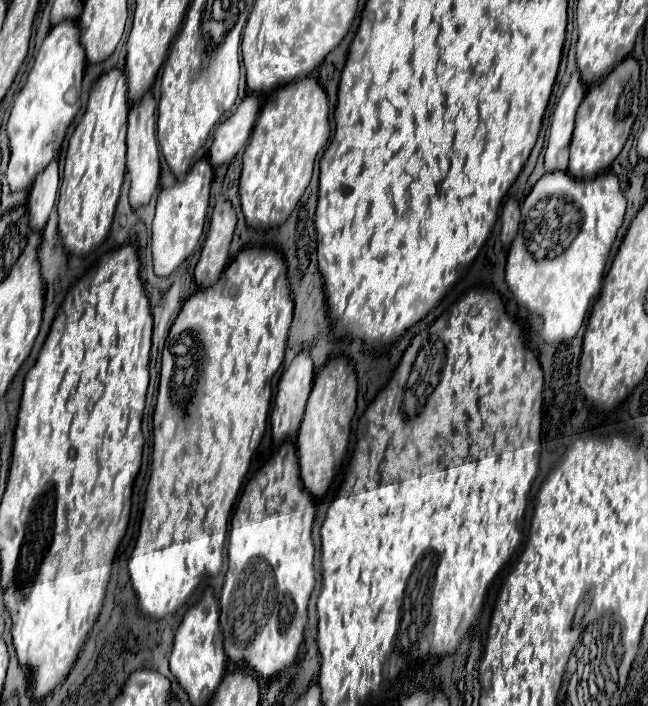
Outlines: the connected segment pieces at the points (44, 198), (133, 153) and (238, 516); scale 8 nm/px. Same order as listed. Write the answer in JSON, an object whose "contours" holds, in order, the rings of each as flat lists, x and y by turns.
{"contours":[[[54,158,48,168,36,178,30,198,28,198,28,212,30,212,30,226,36,232,42,232,48,216,56,204,56,194,60,186,60,176,58,176,58,160]],[[148,92,142,102,134,104,128,114,128,174,130,174,130,204,134,210,146,206,160,182,160,146,156,138,156,102]],[[284,442,282,446,284,448,278,456,258,470,244,486,232,516,228,536,228,572,220,596,220,626,224,632,224,650,228,660,262,678,274,678,296,662,308,620,308,600,316,584,312,564,314,544,310,538,316,510,312,496,300,482,296,446,292,442]]]}

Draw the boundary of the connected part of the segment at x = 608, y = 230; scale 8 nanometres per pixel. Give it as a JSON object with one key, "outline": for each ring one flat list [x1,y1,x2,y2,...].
{"outline":[[548,172,544,174,532,192,524,200,524,210,532,210,540,198,548,198,548,194,572,194,576,198,576,206,584,210,584,226,580,226,580,234,576,234,576,242,560,254,560,258,552,258,552,262,532,262,528,254,524,254,524,238,514,238,508,262,506,262,506,284,514,296,514,300,532,314,542,316,542,340,564,342,576,336,580,330,588,310,600,294,606,260,616,238,618,228,622,226,626,212,626,198,620,192,618,178,608,172,600,174,592,180,576,180,566,172]]}

